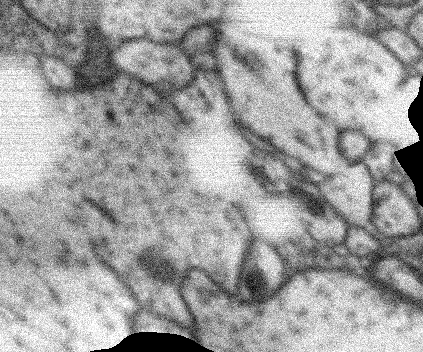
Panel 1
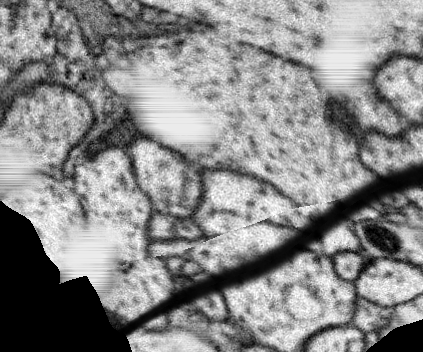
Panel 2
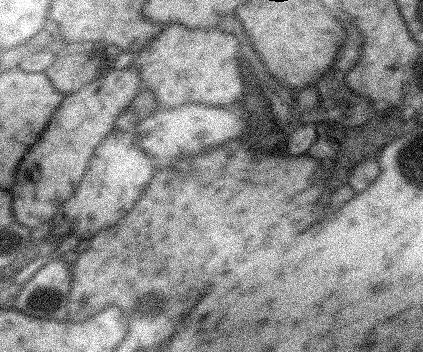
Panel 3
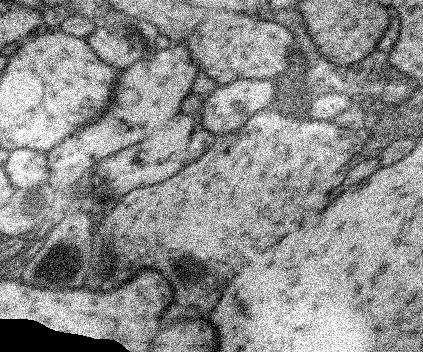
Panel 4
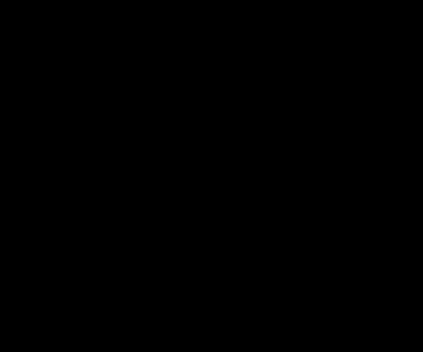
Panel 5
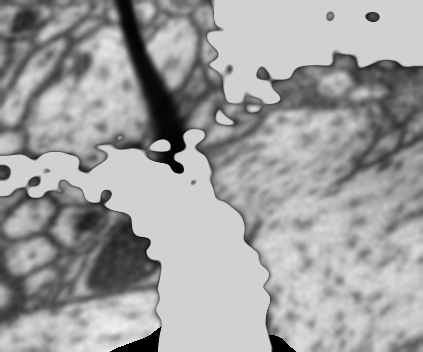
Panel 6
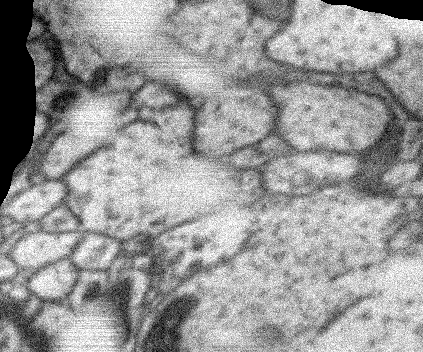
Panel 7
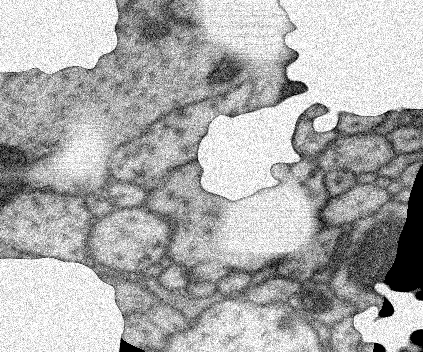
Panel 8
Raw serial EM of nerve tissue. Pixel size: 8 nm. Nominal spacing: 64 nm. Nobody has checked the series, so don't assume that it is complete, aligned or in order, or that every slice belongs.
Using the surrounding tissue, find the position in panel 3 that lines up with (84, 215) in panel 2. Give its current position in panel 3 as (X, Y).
(186, 27)

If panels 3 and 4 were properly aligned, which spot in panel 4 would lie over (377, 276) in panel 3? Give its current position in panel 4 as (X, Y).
(380, 257)

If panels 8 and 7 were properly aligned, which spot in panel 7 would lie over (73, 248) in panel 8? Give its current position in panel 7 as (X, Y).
(304, 99)

